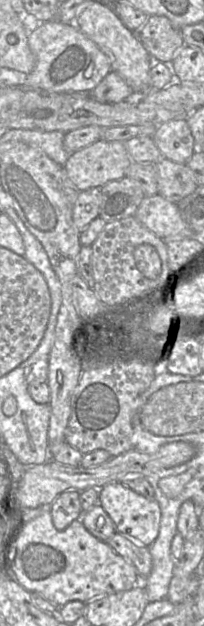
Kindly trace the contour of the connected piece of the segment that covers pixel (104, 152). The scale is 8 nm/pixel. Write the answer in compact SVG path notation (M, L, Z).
M99 139L70 153L63 168L71 183L81 192L125 177L131 162L123 142Z

